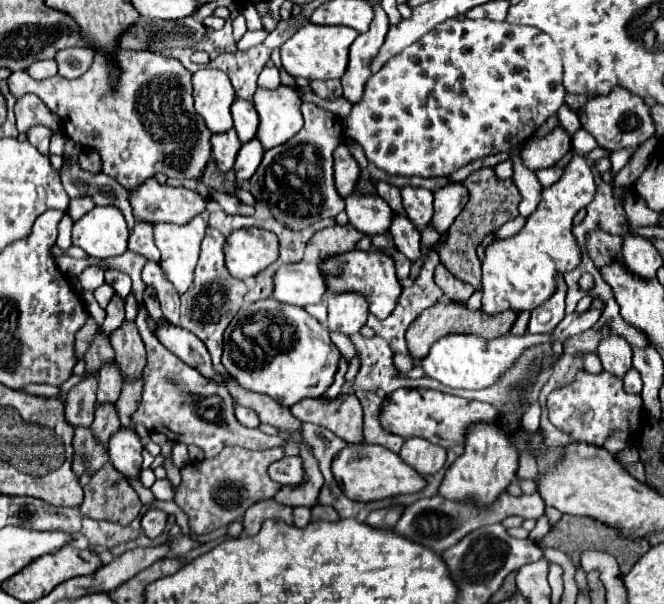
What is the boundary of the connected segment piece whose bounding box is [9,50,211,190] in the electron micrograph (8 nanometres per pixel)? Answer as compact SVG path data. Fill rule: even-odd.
M117 50L117 54L95 54L91 68L75 78L53 76L45 80L33 80L29 74L13 72L9 76L9 86L15 98L31 92L37 94L51 112L61 116L63 134L73 138L81 148L97 150L103 160L103 174L117 180L127 190L139 186L141 182L153 178L157 172L167 174L169 178L201 178L201 172L211 156L211 132L205 122L193 110L193 88L191 88L191 72L187 72L181 62L173 58L165 58L161 54L149 50ZM111 72L117 72L117 82L111 90Z

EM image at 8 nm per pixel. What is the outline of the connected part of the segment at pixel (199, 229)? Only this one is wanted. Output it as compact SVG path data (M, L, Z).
M195 216L189 224L157 224L155 244L161 250L161 268L173 288L183 294L193 282L193 270L199 258L199 244L207 228L205 216Z

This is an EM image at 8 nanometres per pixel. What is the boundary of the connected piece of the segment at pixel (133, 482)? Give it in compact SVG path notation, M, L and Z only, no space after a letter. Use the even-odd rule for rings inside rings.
M129 478L128 482L138 494L143 505L150 505L155 500L155 497L151 490L146 489L144 486L142 486L142 483L139 481L139 478Z

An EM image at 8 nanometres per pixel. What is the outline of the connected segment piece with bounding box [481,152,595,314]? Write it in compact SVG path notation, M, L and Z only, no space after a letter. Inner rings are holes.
M573 152L559 182L543 188L541 202L523 230L511 238L495 240L485 246L483 312L499 314L503 310L533 310L555 292L555 274L573 270L581 260L579 246L571 234L571 222L573 216L593 200L593 194L595 182L589 162Z

